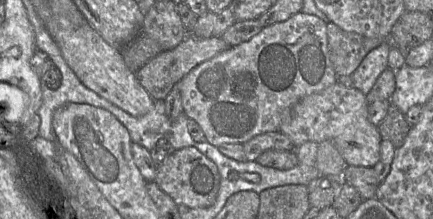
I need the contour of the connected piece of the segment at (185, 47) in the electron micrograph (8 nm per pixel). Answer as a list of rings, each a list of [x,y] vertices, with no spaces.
[[[189,35],[174,49],[161,52],[149,60],[135,75],[140,85],[154,100],[164,101],[173,86],[182,80],[192,69],[228,48],[229,46],[221,38],[199,39]]]

